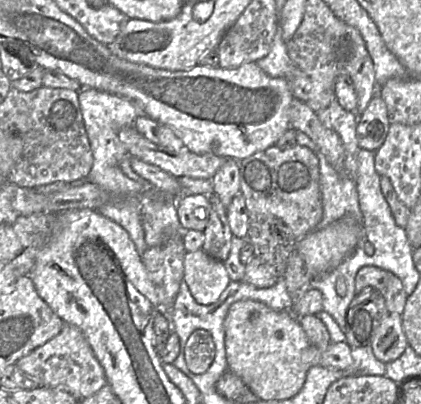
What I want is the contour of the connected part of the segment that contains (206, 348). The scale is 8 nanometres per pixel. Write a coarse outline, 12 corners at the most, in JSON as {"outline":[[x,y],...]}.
{"outline":[[194,331],[185,345],[192,373],[206,372],[215,357],[209,332]]}

